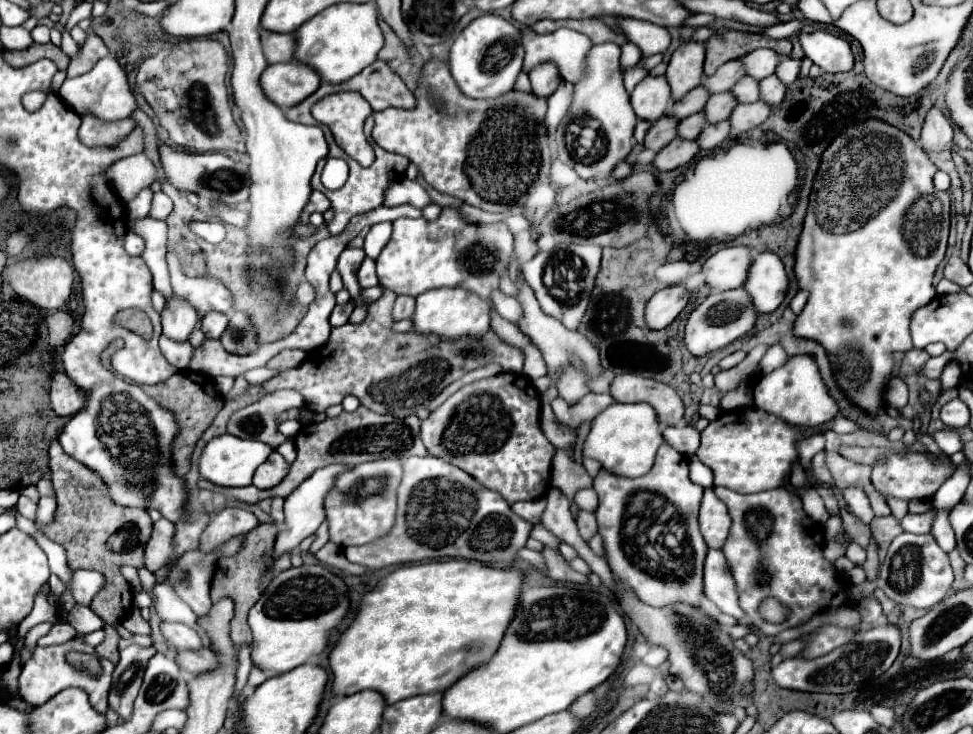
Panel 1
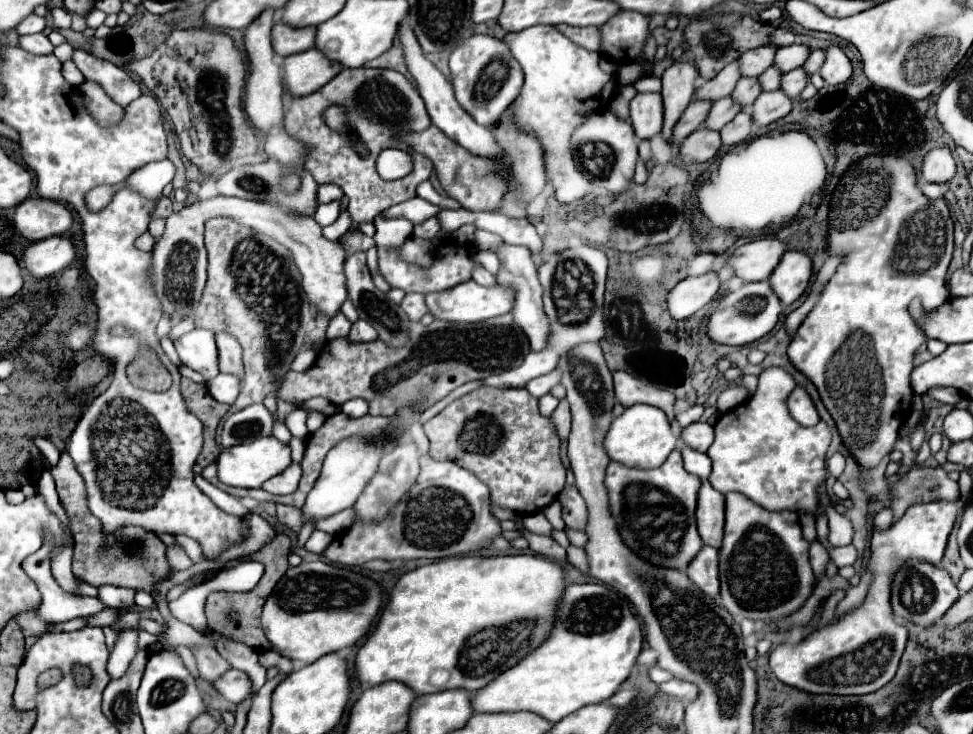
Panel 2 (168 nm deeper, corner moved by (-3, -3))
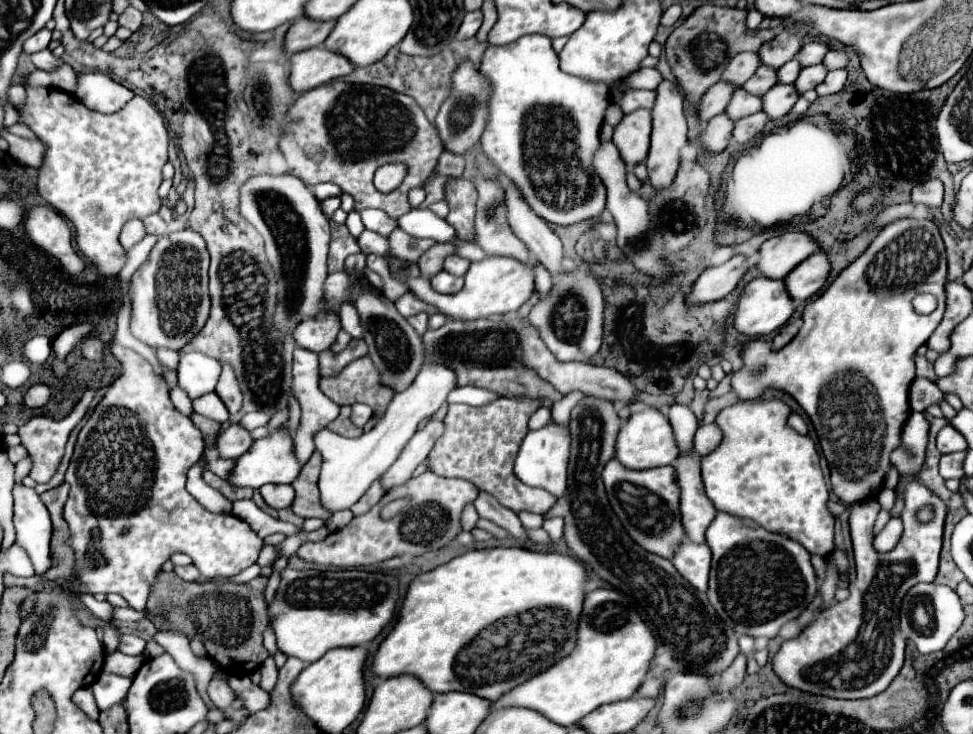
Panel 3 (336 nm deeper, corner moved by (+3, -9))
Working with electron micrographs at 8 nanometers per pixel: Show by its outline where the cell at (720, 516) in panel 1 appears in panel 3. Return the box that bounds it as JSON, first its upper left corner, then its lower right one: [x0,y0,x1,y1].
[674,450,716,542]

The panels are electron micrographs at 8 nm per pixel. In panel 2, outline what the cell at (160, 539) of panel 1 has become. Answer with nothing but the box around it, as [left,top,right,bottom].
[166,542,192,570]

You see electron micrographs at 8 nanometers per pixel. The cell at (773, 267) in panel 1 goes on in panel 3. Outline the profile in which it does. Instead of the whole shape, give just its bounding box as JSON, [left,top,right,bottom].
[784,252,830,302]

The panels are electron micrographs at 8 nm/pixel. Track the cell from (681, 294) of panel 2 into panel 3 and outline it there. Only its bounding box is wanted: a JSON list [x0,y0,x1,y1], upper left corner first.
[686,254,748,306]

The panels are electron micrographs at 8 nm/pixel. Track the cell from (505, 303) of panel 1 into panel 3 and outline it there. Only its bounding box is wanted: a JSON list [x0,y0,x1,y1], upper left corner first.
[444,254,470,276]

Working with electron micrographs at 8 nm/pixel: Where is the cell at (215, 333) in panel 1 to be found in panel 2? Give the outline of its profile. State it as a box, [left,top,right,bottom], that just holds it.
[216,334,244,378]

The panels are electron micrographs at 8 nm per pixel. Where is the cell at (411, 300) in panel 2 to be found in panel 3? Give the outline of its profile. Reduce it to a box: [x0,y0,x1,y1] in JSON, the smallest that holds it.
[408,312,428,334]

